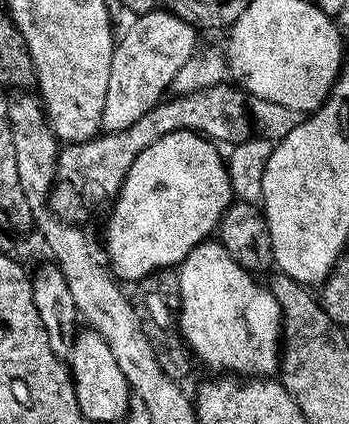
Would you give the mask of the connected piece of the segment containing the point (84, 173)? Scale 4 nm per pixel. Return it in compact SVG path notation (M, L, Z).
M222 83L208 85L199 91L178 93L158 101L151 111L147 111L147 115L135 119L131 127L123 127L123 131L102 132L89 141L66 144L57 154L53 190L49 192L50 211L60 221L78 227L84 226L84 221L99 216L101 212L102 216L112 206L137 156L151 143L155 143L155 139L163 139L163 135L184 129L202 134L217 143L229 141L230 146L254 136L255 122L245 90L233 83Z

